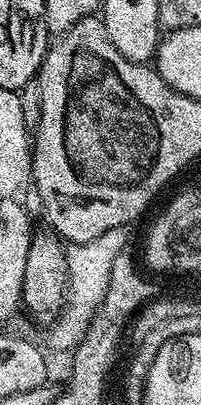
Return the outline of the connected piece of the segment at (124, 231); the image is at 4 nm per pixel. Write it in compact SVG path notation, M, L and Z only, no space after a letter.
M129 226L114 227L106 231L97 241L91 241L85 245L72 245L67 250L68 280L67 298L64 307L57 315L48 330L48 341L56 349L71 351L80 344L80 340L86 335L90 323L94 319L98 307L104 298L104 292L110 279L110 267L114 267L114 259L119 253L125 252L128 246Z

